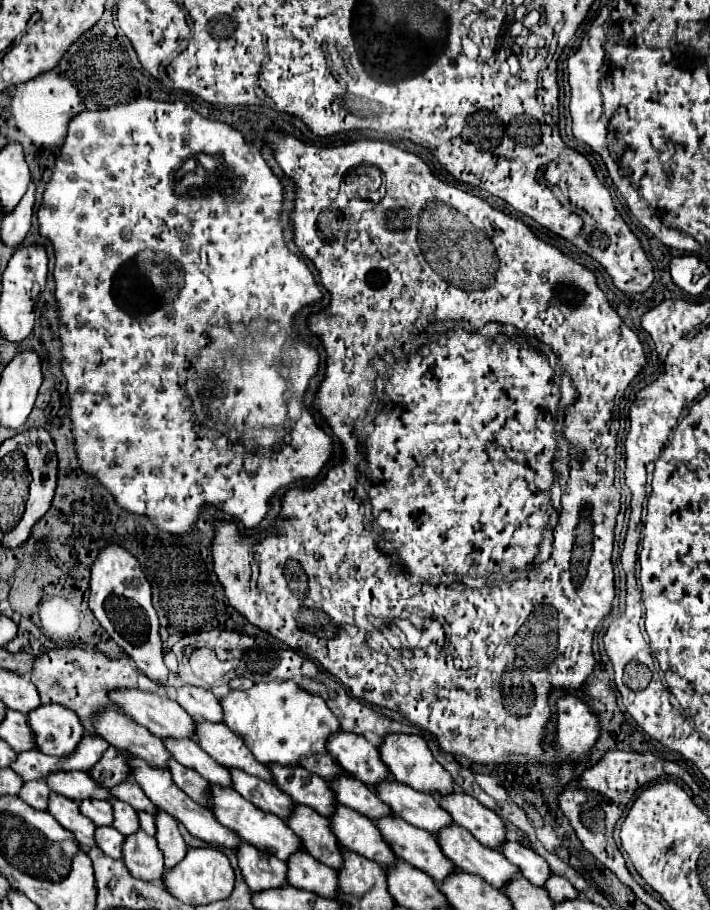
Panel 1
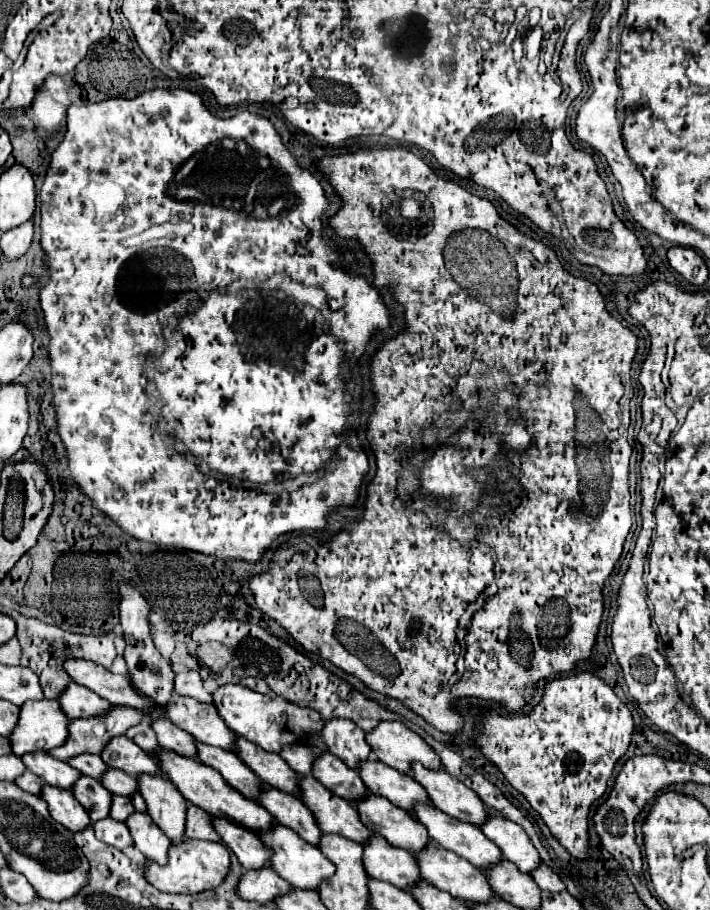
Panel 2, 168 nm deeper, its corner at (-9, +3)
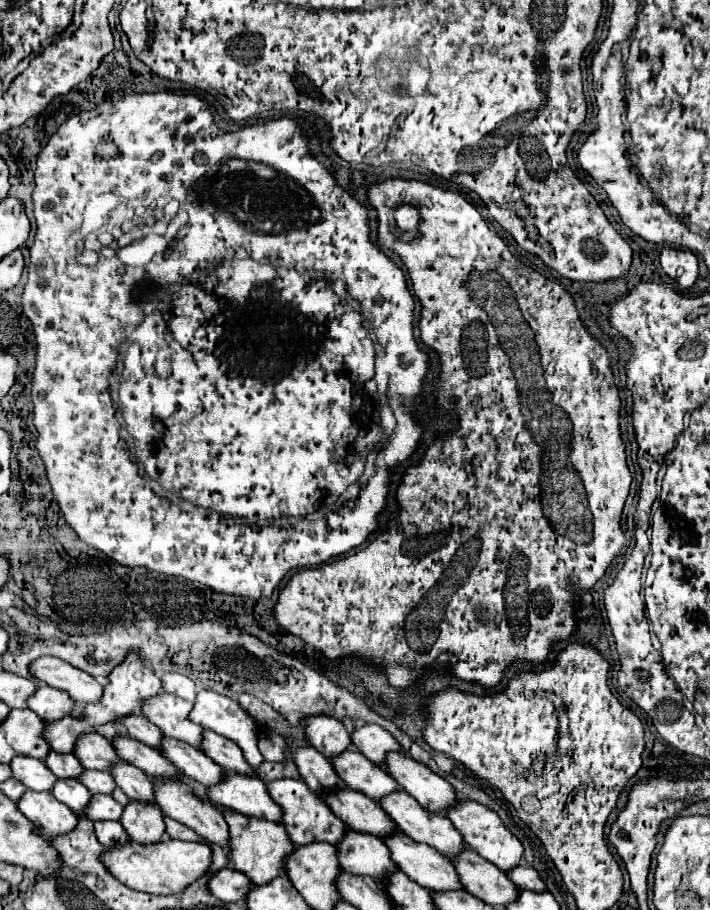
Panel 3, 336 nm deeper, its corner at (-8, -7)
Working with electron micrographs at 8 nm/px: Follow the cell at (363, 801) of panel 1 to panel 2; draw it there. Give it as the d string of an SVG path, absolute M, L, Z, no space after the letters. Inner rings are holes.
M324 751L320 759L316 759L316 763L312 765L312 775L342 799L358 801L360 797L366 795L366 787L360 775L348 765L344 765L342 759L336 759L328 751Z

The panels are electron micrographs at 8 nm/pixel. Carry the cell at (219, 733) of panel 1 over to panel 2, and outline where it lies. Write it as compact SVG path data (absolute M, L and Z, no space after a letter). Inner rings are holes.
M178 697L176 701L166 703L164 715L182 731L194 735L196 741L232 751L236 735L224 725L212 703L200 703L192 697Z

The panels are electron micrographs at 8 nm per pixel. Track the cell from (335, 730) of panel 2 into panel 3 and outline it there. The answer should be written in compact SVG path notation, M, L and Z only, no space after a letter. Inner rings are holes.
M309 717L307 719L307 743L315 747L327 759L345 753L351 747L351 735L345 725L333 717Z

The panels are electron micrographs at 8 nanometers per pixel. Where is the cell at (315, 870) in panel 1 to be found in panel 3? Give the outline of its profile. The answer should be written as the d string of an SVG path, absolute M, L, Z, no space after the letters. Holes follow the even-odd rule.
M235 811L225 813L225 821L229 823L229 829L231 829L229 861L237 871L247 873L255 885L267 885L275 877L285 875L287 857L295 851L295 845L287 837L287 831L283 829L283 825L255 819L255 817L245 817L245 815L235 813Z

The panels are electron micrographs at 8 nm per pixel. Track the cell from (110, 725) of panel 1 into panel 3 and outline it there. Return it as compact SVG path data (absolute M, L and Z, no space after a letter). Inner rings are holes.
M41 685L31 697L29 709L35 711L45 721L59 721L73 713L73 699L69 693L61 693L59 689L51 689L49 685Z

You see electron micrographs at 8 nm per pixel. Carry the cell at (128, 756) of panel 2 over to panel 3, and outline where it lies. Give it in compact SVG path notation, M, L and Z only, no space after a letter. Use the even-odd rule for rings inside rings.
M89 733L87 737L81 737L79 745L75 747L75 757L79 757L85 769L95 771L111 771L115 761L121 761L113 743L99 733Z

